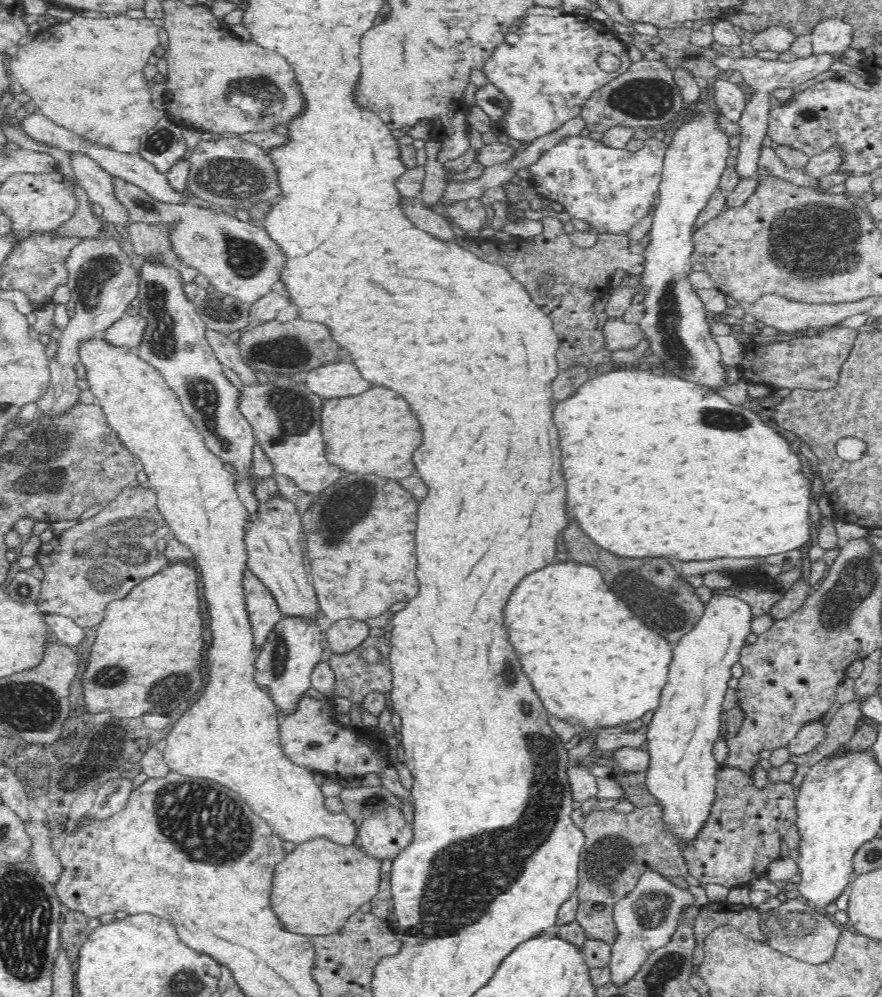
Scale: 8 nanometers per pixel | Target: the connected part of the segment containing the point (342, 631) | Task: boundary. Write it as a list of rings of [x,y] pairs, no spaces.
[[[342,619],[334,622],[326,628],[325,633],[328,654],[341,655],[352,650],[371,631],[368,624],[359,620]]]

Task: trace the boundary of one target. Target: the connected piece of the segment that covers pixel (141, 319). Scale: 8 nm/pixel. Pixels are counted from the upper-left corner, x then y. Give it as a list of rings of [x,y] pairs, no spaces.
[[[126,311],[108,325],[105,336],[115,344],[136,349],[142,341],[146,324],[147,320],[144,313],[139,311],[138,314],[128,314],[128,311]]]

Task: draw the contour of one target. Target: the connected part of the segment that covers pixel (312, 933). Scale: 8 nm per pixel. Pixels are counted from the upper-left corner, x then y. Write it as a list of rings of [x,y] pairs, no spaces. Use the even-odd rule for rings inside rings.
[[[310,839],[294,846],[271,866],[267,906],[291,933],[312,938],[336,932],[349,914],[376,894],[379,864],[353,845],[340,847],[330,840]]]

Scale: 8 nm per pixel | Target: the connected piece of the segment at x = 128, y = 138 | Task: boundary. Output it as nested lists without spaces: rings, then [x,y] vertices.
[[[74,12],[68,20],[57,21],[56,24],[42,29],[32,40],[28,40],[26,44],[17,45],[14,54],[7,56],[6,69],[13,84],[19,90],[23,90],[30,98],[36,101],[38,112],[46,115],[61,127],[67,128],[78,136],[91,142],[100,144],[101,146],[110,148],[114,152],[122,152],[122,154],[138,154],[138,148],[141,147],[141,136],[145,131],[149,131],[157,120],[161,117],[162,112],[152,105],[155,94],[151,92],[151,83],[146,80],[146,76],[142,71],[148,62],[148,57],[152,54],[153,49],[158,45],[159,27],[152,23],[147,17],[143,19],[130,18],[125,13],[107,13],[105,16],[101,14]]]

